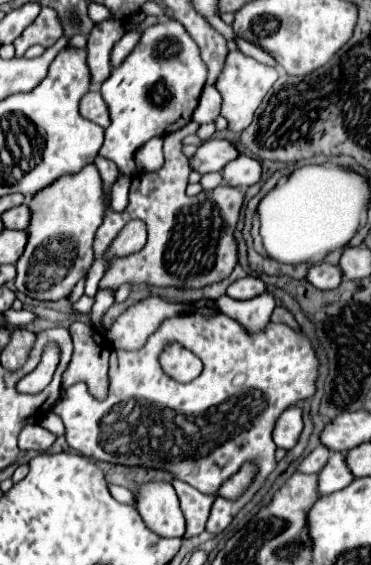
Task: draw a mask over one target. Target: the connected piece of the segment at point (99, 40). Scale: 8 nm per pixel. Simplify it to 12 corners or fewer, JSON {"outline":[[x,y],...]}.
{"outline":[[124,22],[94,24],[86,48],[92,86],[112,72],[110,50]]}

